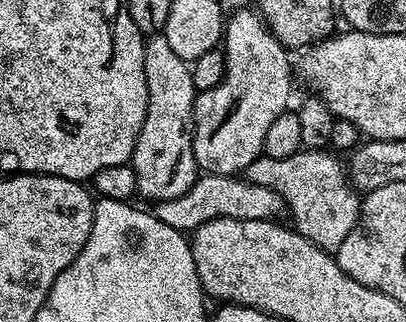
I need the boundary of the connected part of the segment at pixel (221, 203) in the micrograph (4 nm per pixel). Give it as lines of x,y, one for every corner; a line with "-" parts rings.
199,175
193,186
180,198
160,200
153,205
153,214
164,222
164,226
172,226
183,234
193,233
204,222
212,222
216,218
236,218
237,220
274,220
284,212
284,197
276,194
276,190
268,190
268,186
256,186
252,181
238,176

